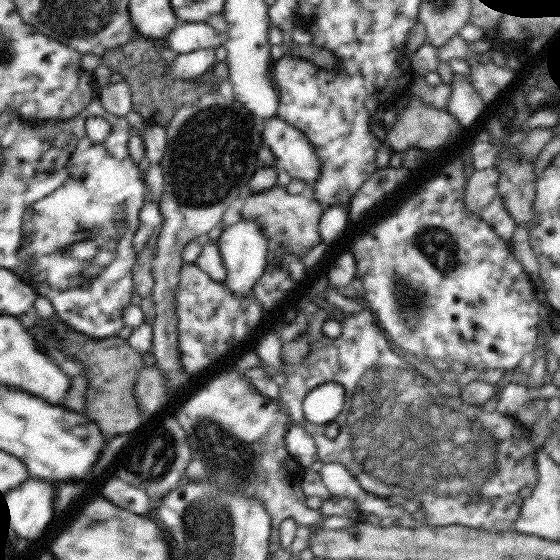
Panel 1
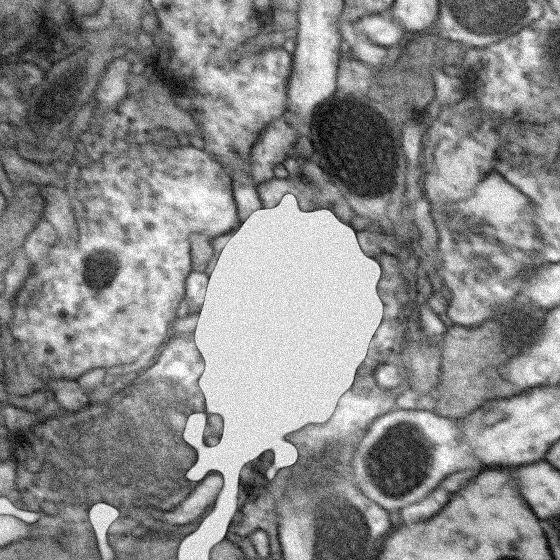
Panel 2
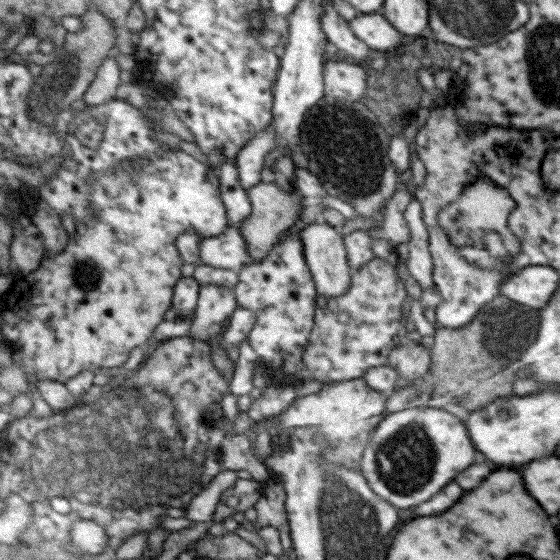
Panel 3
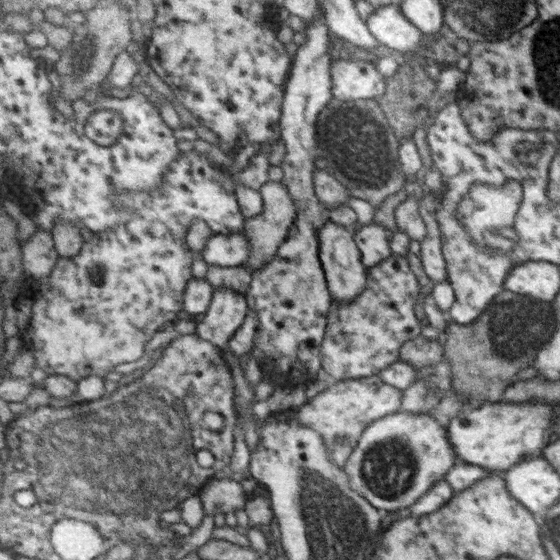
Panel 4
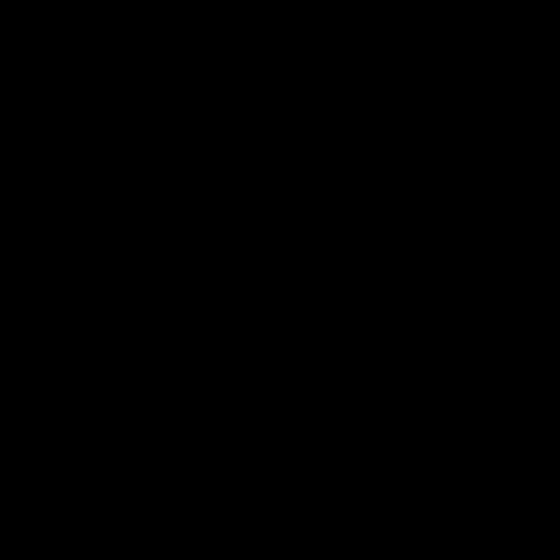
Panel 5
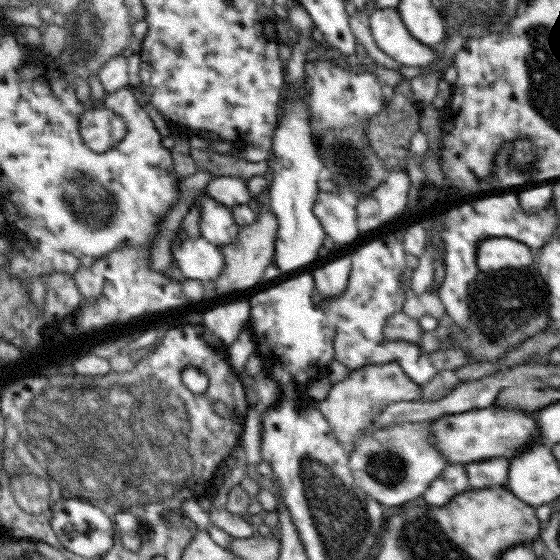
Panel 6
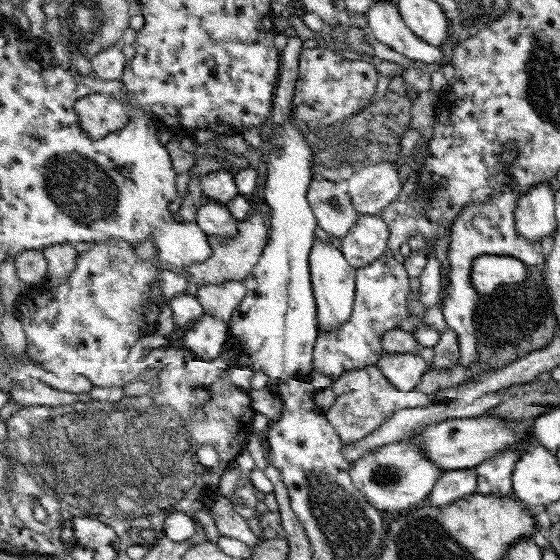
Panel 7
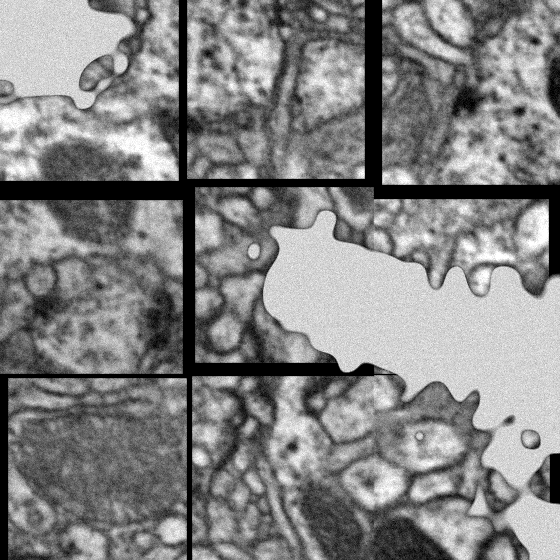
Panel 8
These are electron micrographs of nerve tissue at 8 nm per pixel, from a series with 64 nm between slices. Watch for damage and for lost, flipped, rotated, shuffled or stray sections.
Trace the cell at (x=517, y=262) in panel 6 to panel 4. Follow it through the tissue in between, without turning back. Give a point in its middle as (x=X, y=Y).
(x=543, y=280)

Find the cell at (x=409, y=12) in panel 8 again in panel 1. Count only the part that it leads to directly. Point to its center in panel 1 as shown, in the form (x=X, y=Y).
(x=184, y=38)

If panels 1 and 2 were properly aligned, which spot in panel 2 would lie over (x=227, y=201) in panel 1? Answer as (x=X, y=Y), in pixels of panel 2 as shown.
(x=343, y=190)

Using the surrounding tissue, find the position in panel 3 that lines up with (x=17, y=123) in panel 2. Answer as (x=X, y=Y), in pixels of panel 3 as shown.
(x=5, y=126)

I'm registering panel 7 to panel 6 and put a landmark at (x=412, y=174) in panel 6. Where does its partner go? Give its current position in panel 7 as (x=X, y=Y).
(x=405, y=160)

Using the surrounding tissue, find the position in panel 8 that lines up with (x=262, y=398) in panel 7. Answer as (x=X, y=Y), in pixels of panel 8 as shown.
(x=254, y=400)

